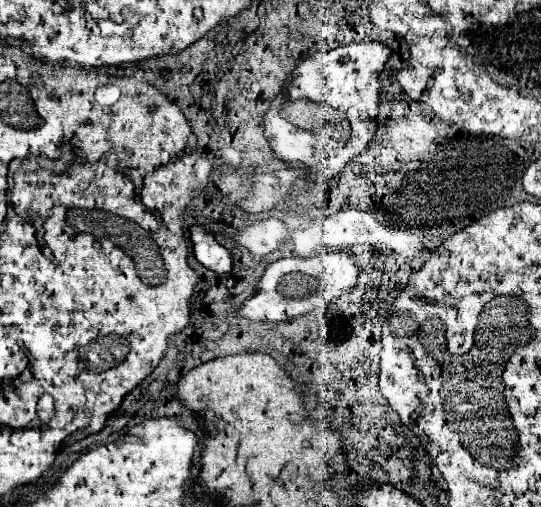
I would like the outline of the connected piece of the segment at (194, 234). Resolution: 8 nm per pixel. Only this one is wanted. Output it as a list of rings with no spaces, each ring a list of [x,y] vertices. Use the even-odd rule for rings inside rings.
[[[204,226],[190,228],[190,240],[194,248],[194,256],[200,264],[214,272],[230,272],[232,270],[232,256],[230,252],[216,242],[214,234],[208,232]]]

